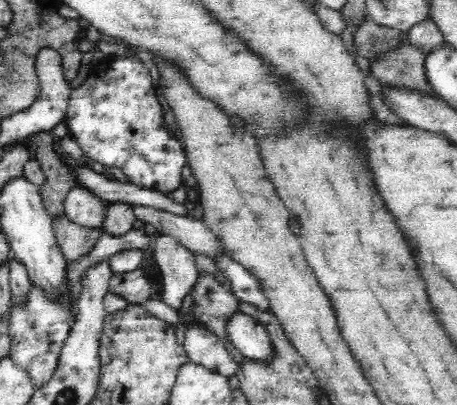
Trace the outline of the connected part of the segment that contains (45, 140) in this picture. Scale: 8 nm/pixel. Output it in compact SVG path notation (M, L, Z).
M52 130L39 132L31 138L22 140L27 146L35 146L35 158L43 173L47 176L47 182L38 186L43 205L47 214L52 219L64 215L64 204L67 194L72 188L78 186L75 178L71 176L67 162L60 155L55 153L55 135Z

